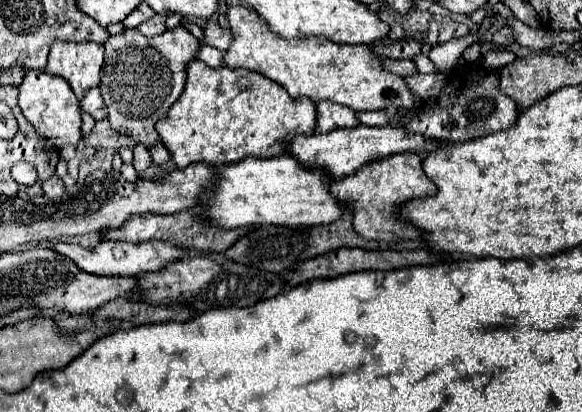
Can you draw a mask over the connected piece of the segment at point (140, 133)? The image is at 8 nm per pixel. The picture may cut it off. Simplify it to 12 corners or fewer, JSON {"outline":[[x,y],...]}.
{"outline":[[178,26],[104,44],[110,126],[152,148],[200,40]]}

